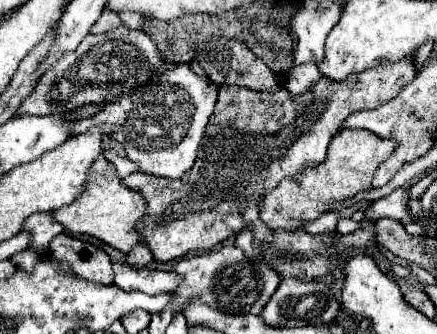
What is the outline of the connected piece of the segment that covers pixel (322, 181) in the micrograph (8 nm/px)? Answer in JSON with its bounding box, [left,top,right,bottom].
[259,129,397,229]

